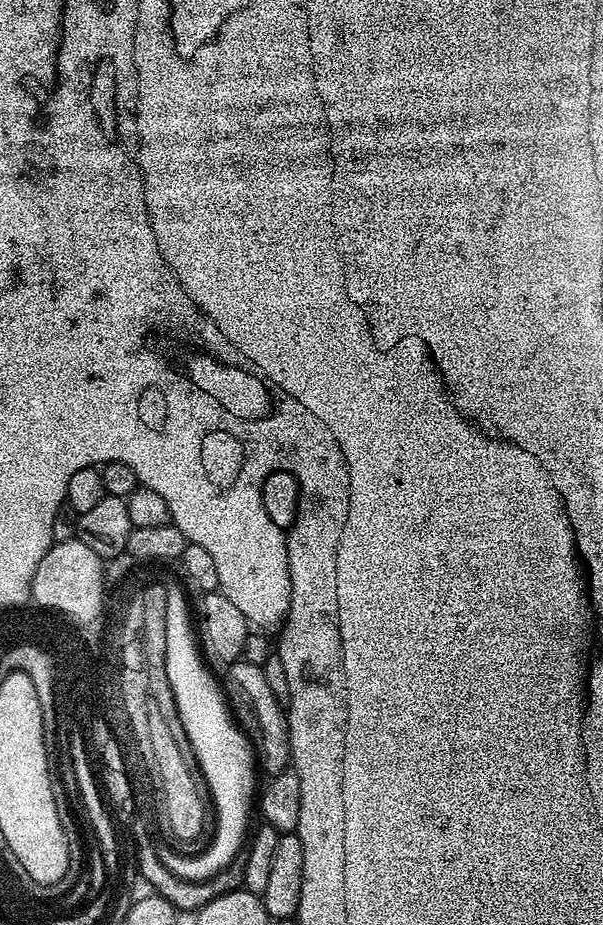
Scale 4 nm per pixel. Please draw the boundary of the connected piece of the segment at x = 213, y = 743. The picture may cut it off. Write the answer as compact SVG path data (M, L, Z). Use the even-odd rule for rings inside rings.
M169 583L166 590L166 674L187 740L194 747L196 761L203 772L205 787L216 814L217 828L215 836L204 851L190 853L191 855L178 854L170 848L169 843L162 842L157 854L162 864L167 866L171 873L177 874L180 880L200 881L224 869L245 845L250 804L252 802L253 805L256 794L256 758L247 738L226 714L222 694L202 659L192 623L190 604L188 608L181 586Z

